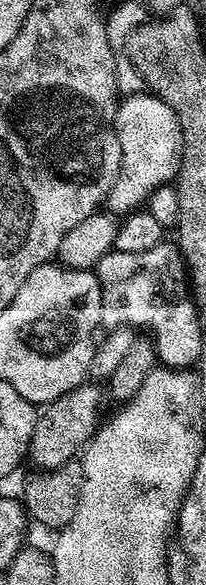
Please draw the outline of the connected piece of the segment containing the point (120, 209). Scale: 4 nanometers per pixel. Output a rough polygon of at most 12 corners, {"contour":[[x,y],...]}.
{"contour":[[152,93],[124,96],[121,168],[103,203],[124,217],[181,168],[181,126]]}

